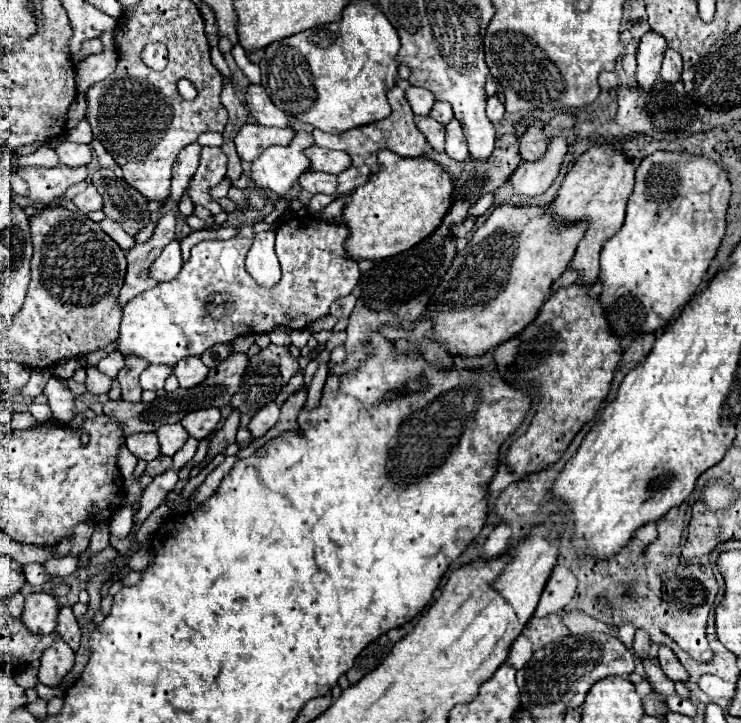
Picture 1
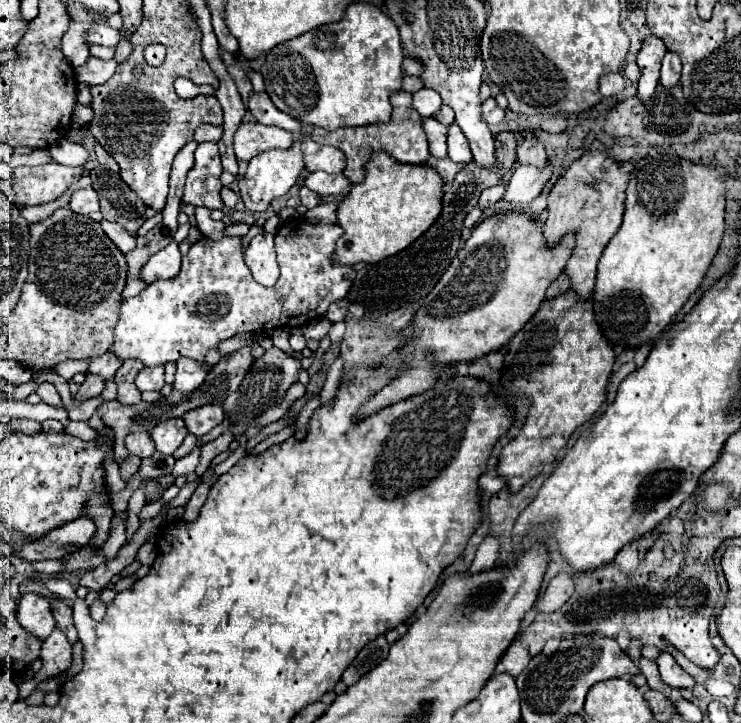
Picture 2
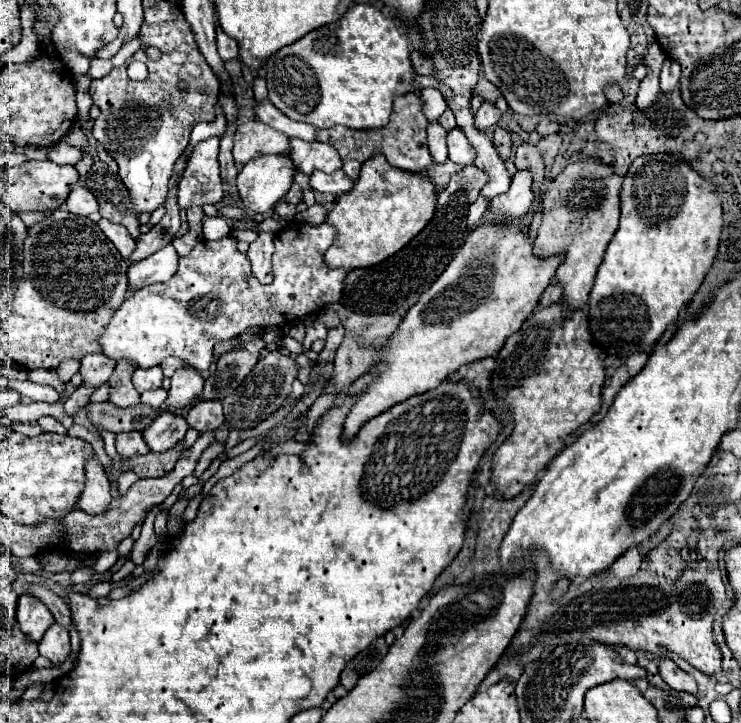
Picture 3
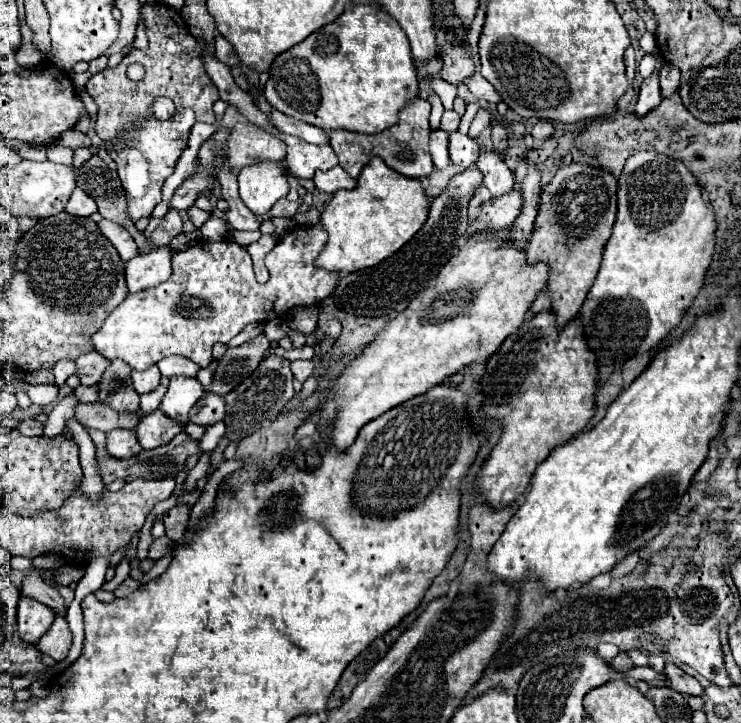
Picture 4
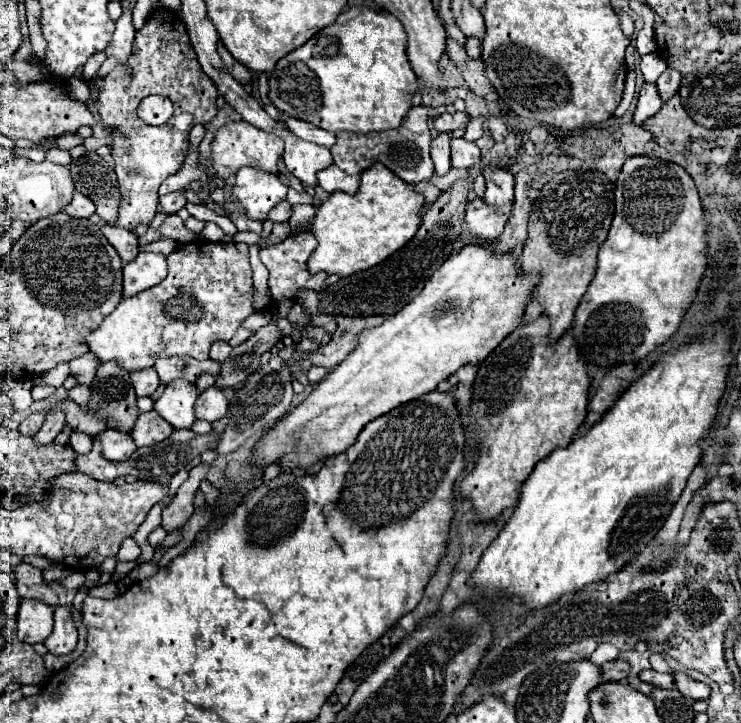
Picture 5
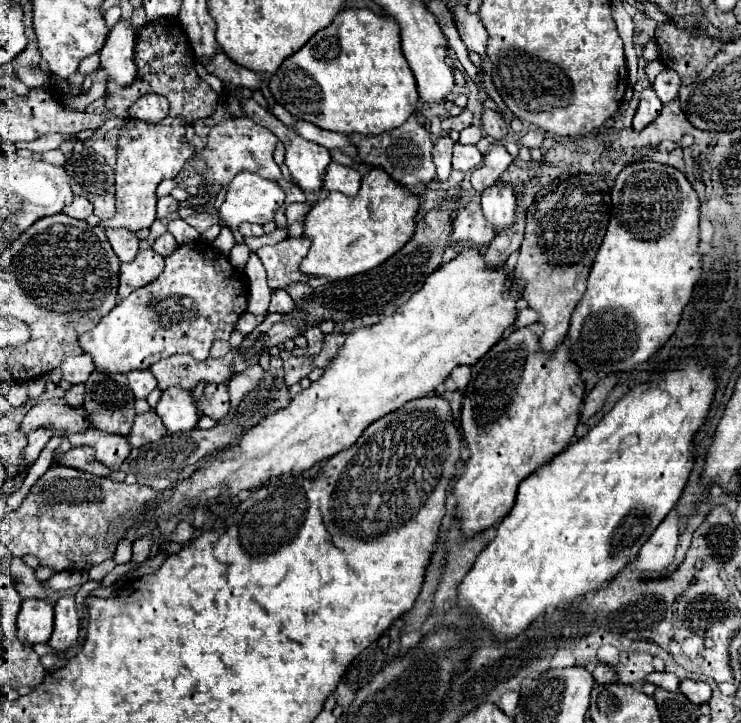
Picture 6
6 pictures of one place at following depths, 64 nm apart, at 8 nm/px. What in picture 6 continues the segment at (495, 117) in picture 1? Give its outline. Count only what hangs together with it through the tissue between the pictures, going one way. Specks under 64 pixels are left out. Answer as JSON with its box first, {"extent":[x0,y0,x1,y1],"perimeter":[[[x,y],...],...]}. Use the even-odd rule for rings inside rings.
{"extent":[458,126,482,146],"perimeter":[[[468,126],[466,130],[460,132],[460,140],[458,140],[458,142],[460,142],[460,144],[466,144],[466,146],[468,146],[468,144],[474,146],[474,144],[478,144],[480,138],[482,138],[480,128],[478,128],[478,126]]]}

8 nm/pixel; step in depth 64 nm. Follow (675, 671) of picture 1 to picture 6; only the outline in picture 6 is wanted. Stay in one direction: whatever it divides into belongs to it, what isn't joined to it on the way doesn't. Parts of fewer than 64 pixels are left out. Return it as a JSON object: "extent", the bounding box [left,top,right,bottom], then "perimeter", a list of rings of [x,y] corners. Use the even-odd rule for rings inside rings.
{"extent":[680,680,712,706],"perimeter":[[[682,680],[680,690],[696,706],[706,704],[710,700],[710,694],[712,694],[712,688],[706,682],[694,682],[694,680]]]}

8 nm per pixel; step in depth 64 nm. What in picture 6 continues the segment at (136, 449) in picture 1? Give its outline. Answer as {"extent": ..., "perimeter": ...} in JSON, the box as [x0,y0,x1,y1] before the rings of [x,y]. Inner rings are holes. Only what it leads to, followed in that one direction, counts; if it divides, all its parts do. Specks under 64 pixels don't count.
{"extent":[70,428,130,470],"perimeter":[[[94,428],[86,430],[82,434],[72,434],[70,442],[92,446],[96,452],[96,460],[100,464],[104,464],[108,470],[118,470],[118,466],[122,466],[122,462],[130,454],[130,444],[124,436],[112,436],[108,432],[96,432]]]}

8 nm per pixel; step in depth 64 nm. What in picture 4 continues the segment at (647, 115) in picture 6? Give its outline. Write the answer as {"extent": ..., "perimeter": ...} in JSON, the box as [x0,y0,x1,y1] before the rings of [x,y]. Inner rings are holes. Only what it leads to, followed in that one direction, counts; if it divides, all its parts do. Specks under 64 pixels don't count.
{"extent":[636,74,662,118],"perimeter":[[[652,74],[650,78],[646,78],[640,86],[640,94],[638,94],[638,104],[636,104],[636,118],[644,118],[650,110],[654,110],[658,104],[662,102],[660,96],[660,86],[658,86],[658,74]]]}

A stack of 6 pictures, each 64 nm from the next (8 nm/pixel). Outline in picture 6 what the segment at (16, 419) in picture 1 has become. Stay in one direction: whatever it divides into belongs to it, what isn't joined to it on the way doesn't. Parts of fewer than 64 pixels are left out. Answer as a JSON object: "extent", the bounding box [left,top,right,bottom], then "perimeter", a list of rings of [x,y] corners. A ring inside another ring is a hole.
{"extent":[30,398,88,434],"perimeter":[[[46,398],[30,410],[30,430],[50,428],[54,434],[84,432],[88,418],[82,408],[70,408],[62,398]]]}

